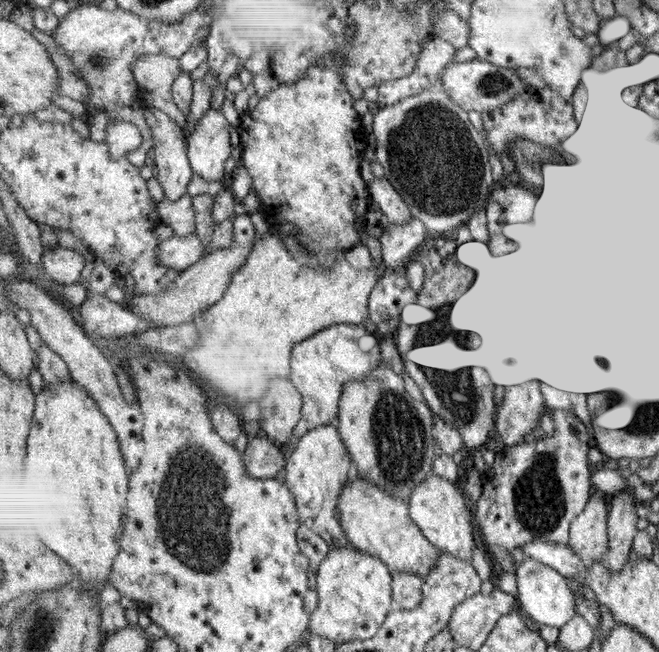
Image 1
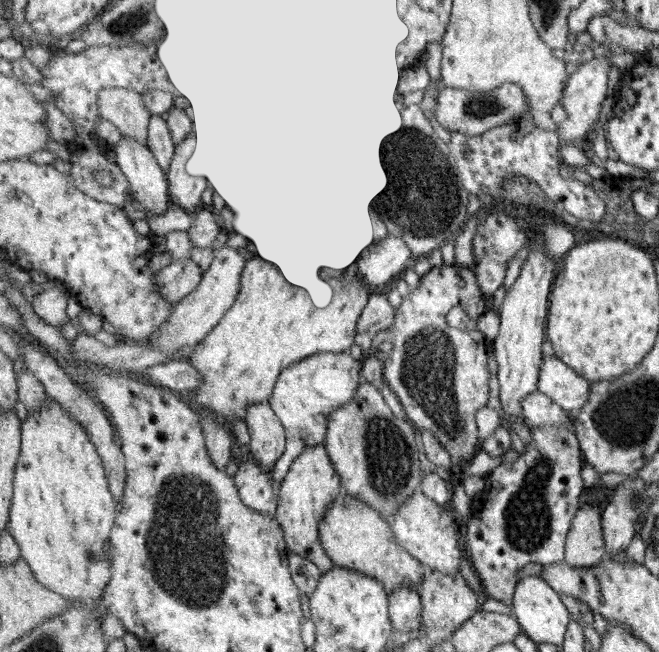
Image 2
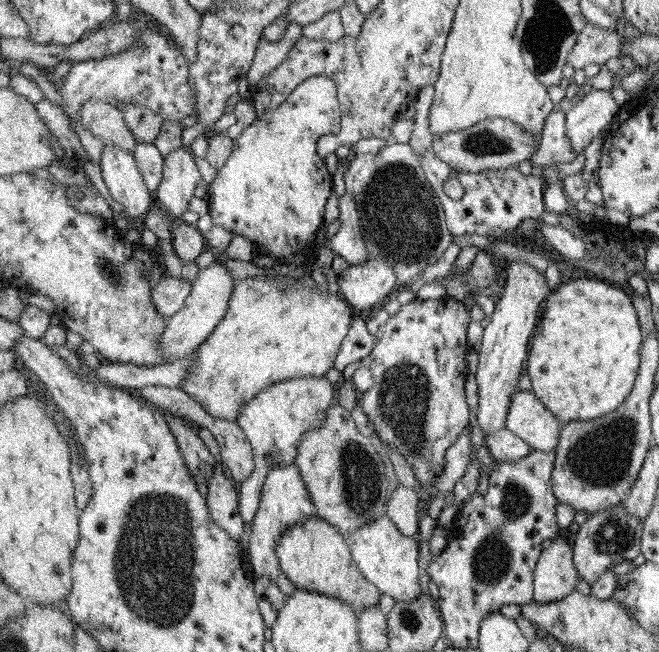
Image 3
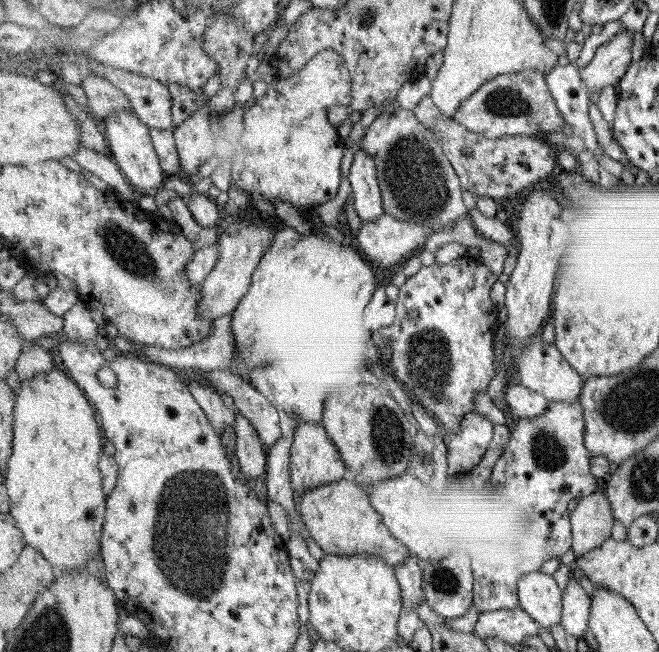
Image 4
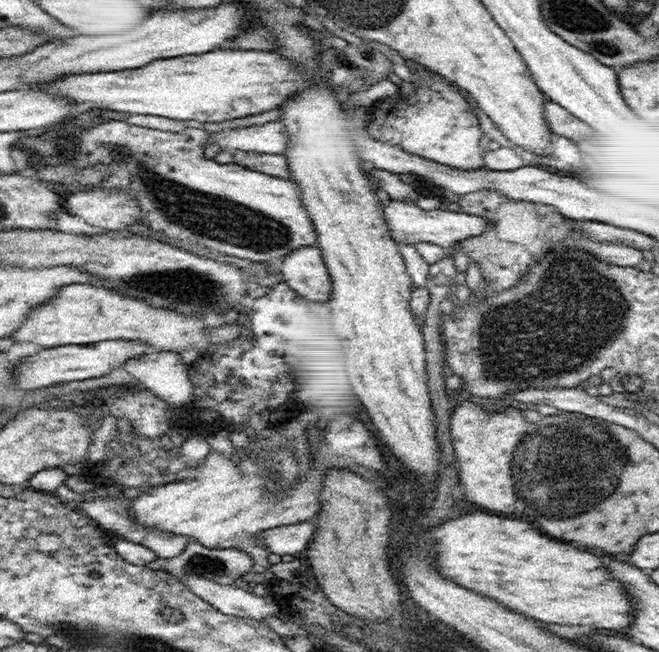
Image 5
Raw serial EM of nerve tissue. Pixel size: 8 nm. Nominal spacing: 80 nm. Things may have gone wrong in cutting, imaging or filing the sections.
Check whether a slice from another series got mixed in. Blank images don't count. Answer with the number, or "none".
5

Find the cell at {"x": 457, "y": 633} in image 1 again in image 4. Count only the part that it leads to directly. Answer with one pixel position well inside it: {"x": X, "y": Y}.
{"x": 515, "y": 625}

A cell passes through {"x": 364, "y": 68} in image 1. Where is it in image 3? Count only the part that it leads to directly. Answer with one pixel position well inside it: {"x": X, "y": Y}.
{"x": 402, "y": 45}

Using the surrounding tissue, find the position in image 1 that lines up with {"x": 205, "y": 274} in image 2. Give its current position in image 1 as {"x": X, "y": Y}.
{"x": 224, "y": 238}

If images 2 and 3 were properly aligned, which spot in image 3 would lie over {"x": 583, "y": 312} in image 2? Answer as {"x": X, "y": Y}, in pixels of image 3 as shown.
{"x": 561, "y": 355}

